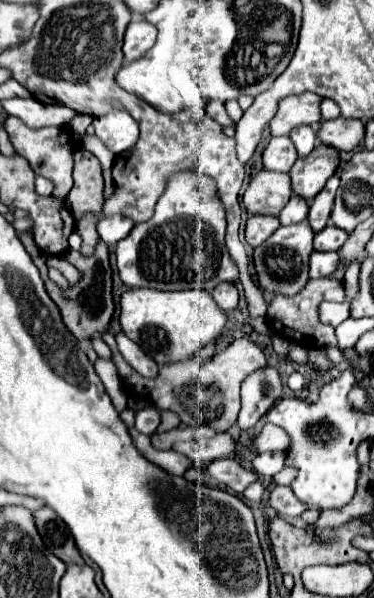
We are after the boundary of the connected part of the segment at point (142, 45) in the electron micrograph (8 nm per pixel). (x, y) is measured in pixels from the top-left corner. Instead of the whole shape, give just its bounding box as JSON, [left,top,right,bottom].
[123,19,157,61]

